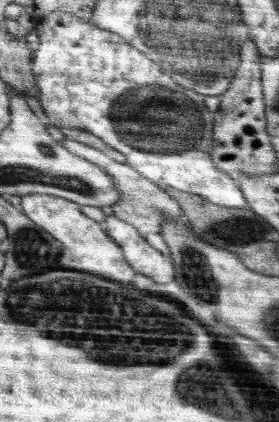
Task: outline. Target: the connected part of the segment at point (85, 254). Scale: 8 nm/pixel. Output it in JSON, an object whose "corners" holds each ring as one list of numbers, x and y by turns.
{"corners":[[35,192,22,196,20,207,30,219,34,219,34,222,49,230,60,242,65,243,65,252,61,256,61,268,94,272,106,278,110,276,112,280,118,280,124,284,134,282,138,272,128,264,124,256,124,248,102,229,101,222,82,213,83,205,64,197]]}

